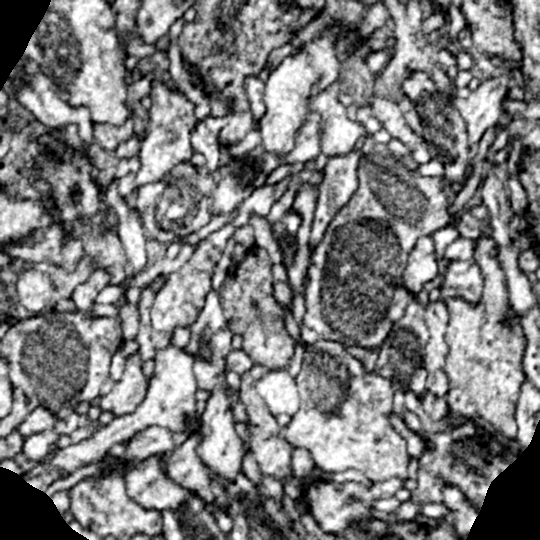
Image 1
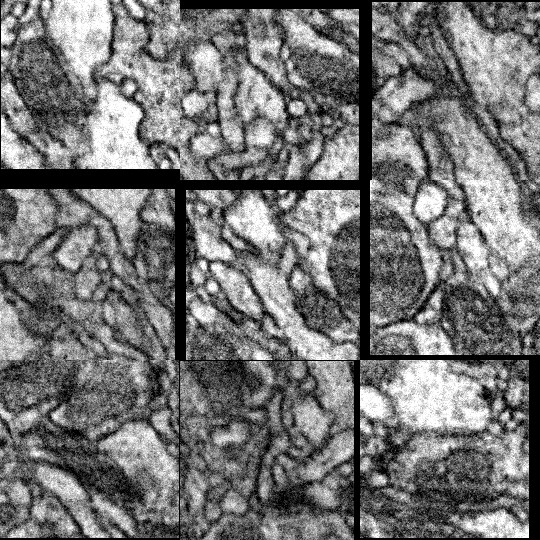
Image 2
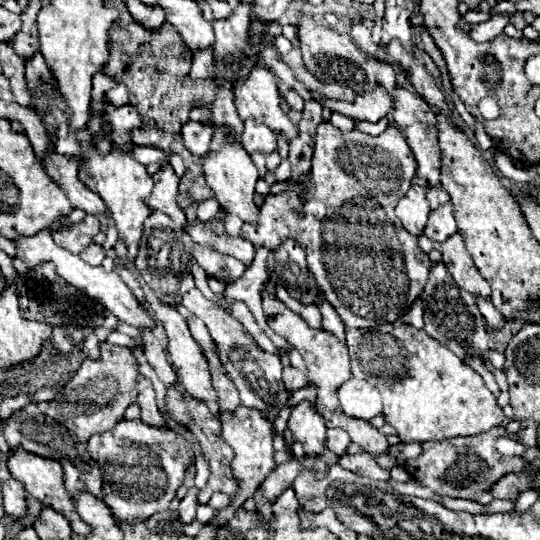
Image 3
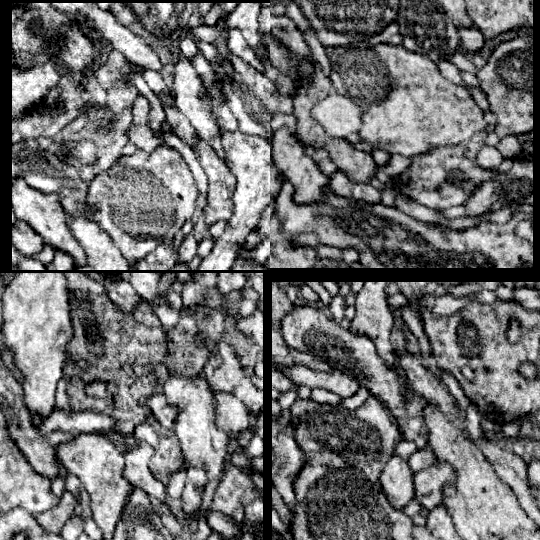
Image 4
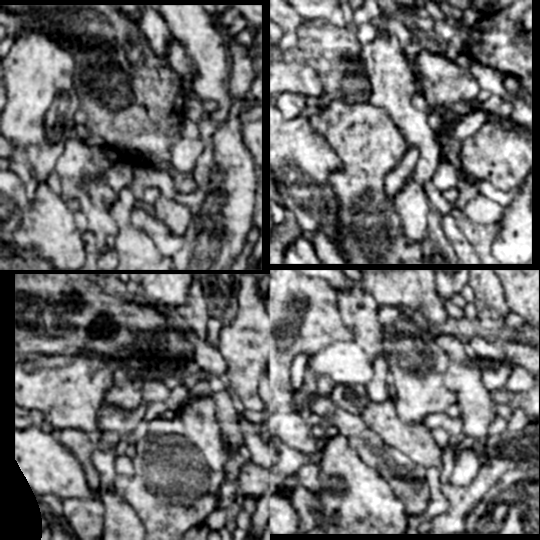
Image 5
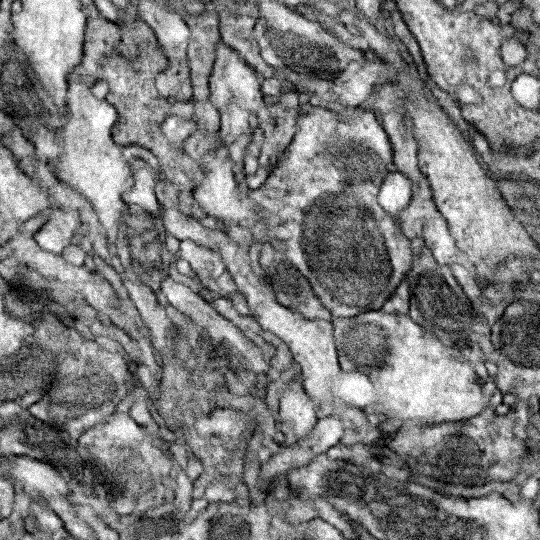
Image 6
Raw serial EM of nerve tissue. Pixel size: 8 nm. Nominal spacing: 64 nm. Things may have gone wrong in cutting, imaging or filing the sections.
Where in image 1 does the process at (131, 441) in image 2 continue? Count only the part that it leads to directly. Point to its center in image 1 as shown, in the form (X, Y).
(68, 355)

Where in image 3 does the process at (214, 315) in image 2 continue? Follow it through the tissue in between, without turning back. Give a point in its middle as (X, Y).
(258, 374)

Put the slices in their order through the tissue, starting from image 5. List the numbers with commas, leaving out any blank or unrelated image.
5, 1, 4, 3, 6, 2

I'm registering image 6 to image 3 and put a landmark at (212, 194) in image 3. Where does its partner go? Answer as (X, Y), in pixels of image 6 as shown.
(192, 190)

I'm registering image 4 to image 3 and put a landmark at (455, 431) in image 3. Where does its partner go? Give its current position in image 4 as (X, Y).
(438, 144)

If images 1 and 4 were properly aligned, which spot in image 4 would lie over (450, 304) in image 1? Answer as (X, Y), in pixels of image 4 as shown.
(444, 505)

